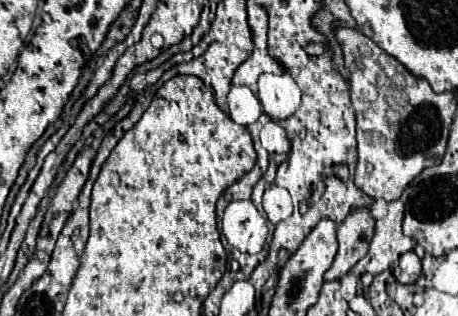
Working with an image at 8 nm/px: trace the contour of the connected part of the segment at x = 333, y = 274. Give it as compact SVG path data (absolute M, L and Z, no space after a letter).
M369 208L353 210L337 230L339 250L335 254L333 266L325 272L325 280L343 278L369 250L369 240L373 238L375 218Z

